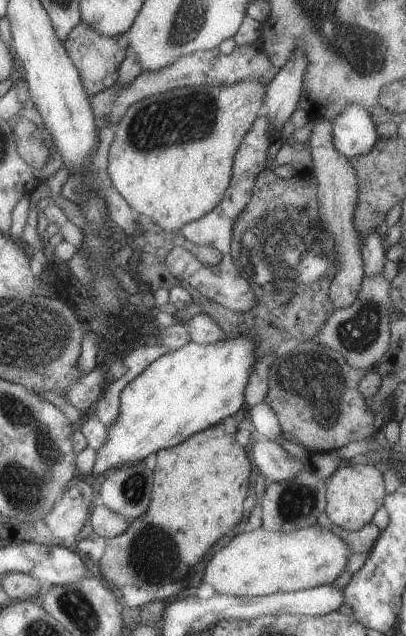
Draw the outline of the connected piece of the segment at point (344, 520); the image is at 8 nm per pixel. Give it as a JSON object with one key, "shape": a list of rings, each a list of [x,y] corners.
{"shape":[[[351,464],[341,469],[336,468],[326,481],[325,487],[325,513],[331,525],[337,525],[341,529],[355,531],[361,529],[365,523],[371,521],[373,513],[381,509],[383,505],[384,479],[375,465]]]}

